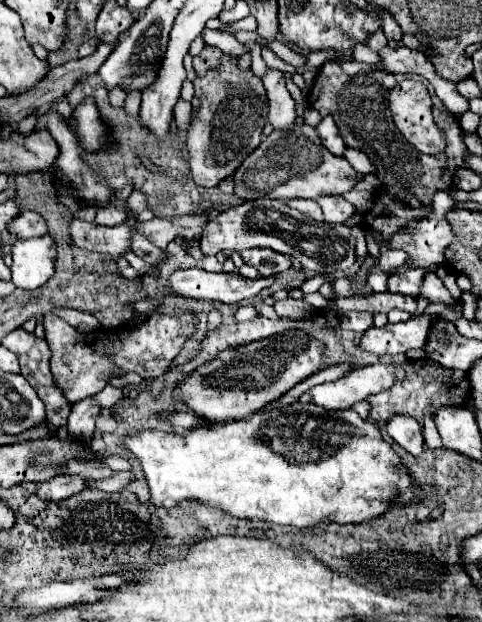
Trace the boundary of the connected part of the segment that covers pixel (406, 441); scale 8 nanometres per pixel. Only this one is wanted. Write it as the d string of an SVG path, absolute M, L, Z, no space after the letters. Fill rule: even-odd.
M394 416L386 424L386 432L398 446L402 446L412 456L420 456L420 452L424 450L424 436L420 424L412 416Z

